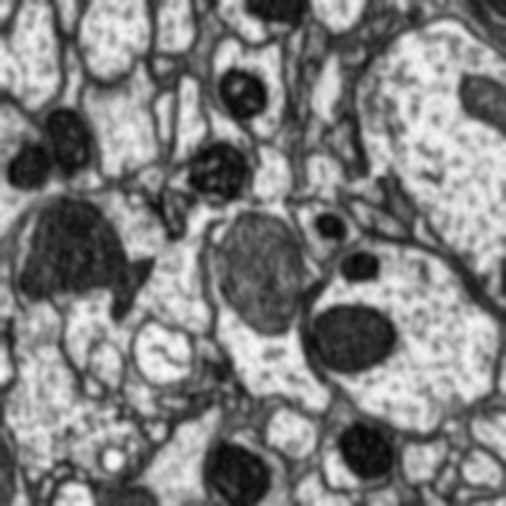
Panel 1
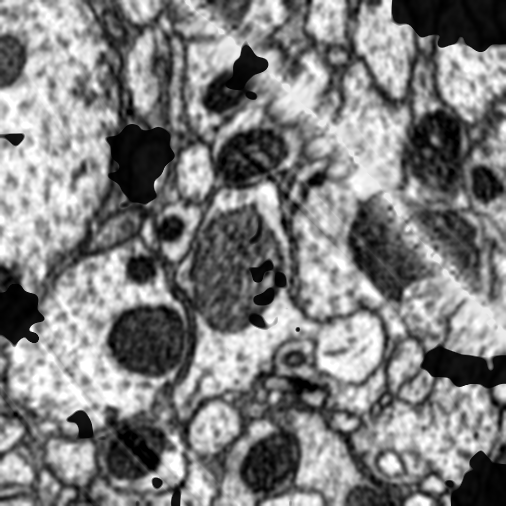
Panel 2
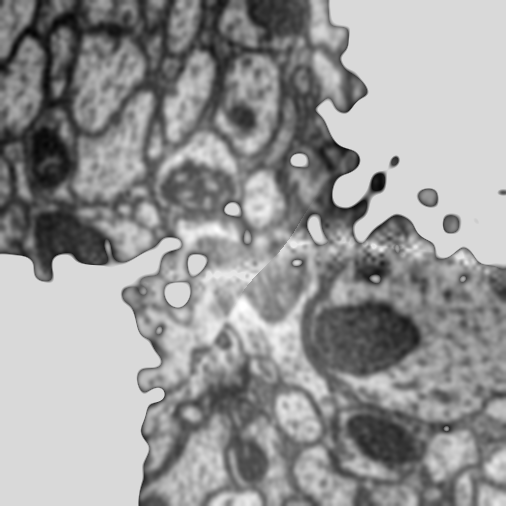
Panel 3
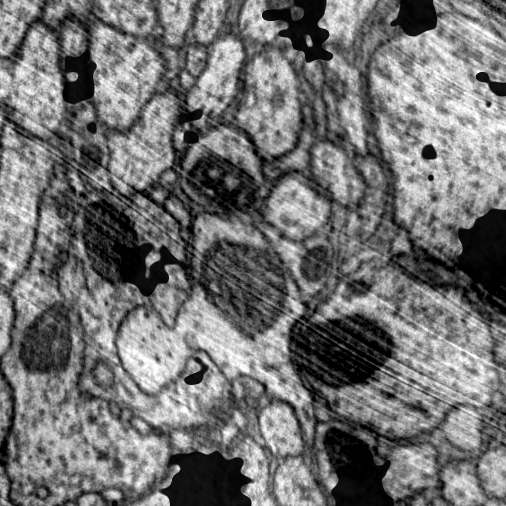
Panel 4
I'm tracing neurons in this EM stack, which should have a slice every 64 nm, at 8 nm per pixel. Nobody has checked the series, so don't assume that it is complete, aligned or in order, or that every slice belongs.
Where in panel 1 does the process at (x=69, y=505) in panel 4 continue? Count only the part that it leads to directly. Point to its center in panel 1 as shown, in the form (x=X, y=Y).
(x=46, y=489)

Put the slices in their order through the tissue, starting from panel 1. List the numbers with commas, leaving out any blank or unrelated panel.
1, 2, 3, 4

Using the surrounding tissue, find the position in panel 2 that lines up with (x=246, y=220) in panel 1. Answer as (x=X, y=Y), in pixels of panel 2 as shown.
(x=248, y=209)

